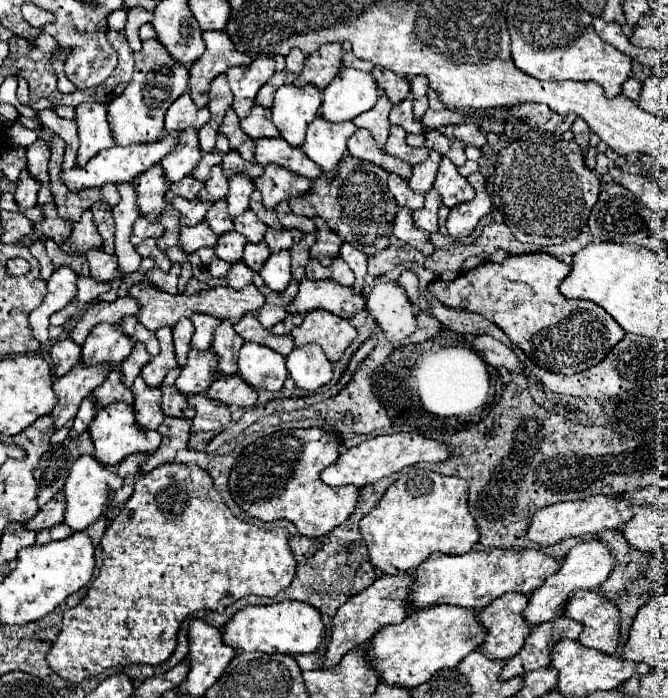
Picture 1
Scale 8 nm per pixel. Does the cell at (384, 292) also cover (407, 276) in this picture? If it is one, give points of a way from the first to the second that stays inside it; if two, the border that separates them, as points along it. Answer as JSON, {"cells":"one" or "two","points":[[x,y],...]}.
{"cells":"two","points":[[398,282],[398,285],[401,285],[404,289],[406,289],[410,301],[412,301],[412,303],[415,305],[415,308],[417,308],[418,311]]}

